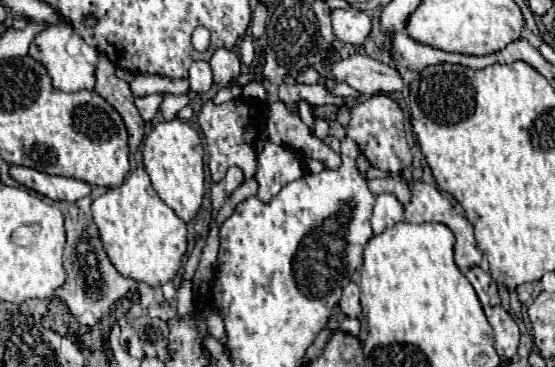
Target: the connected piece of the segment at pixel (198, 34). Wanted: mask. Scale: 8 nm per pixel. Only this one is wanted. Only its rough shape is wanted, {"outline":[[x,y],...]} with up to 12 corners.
{"outline":[[198,27],[192,34],[195,49],[204,52],[210,45],[210,33]]}

